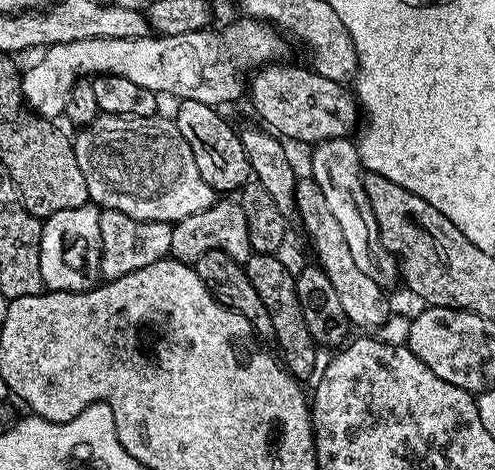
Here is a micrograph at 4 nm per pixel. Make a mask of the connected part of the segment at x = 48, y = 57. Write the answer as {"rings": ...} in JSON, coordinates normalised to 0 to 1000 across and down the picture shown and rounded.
{"rings":[[[485,40],[440,68],[416,64],[352,77],[303,72],[289,81],[176,81],[97,96],[81,113],[85,119],[59,147],[48,147],[42,198],[61,238],[105,257],[129,249],[135,209],[164,164],[238,162],[281,183],[297,183],[297,191],[327,206],[358,204],[360,215],[392,213],[432,226],[463,221],[497,202],[505,155],[539,136],[574,130],[588,100],[586,87],[549,51]]]}

